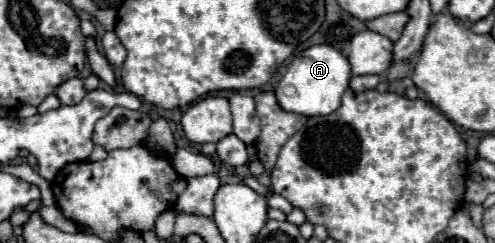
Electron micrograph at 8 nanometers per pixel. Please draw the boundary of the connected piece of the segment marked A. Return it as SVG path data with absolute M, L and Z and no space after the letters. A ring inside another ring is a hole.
M312 45L292 59L286 75L278 83L276 97L284 111L300 113L306 117L330 115L340 109L340 101L350 85L350 77L350 61L338 49L332 45Z

